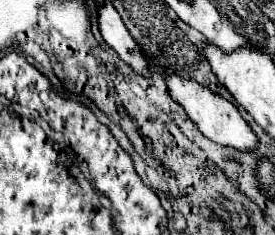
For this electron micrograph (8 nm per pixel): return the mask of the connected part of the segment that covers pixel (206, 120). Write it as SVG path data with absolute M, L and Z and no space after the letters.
M165 74L165 80L167 80L167 86L169 86L169 92L173 96L173 100L177 100L187 116L197 124L197 128L213 142L221 144L221 146L227 146L227 148L235 148L239 152L253 152L257 146L259 146L259 138L257 134L251 130L251 126L243 120L243 116L239 114L237 106L225 98L221 98L219 94L215 92L209 92L207 88L199 86L197 82L193 80L185 80L185 78L179 78L177 74Z

